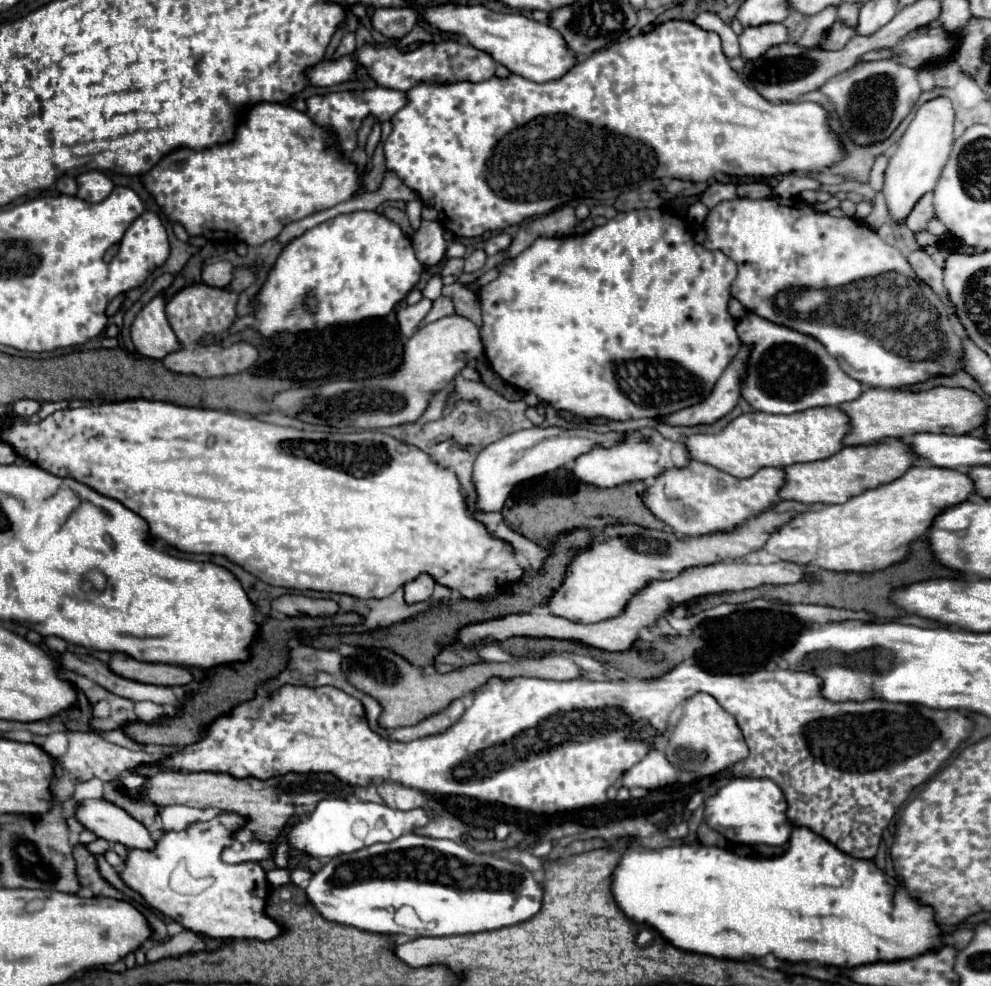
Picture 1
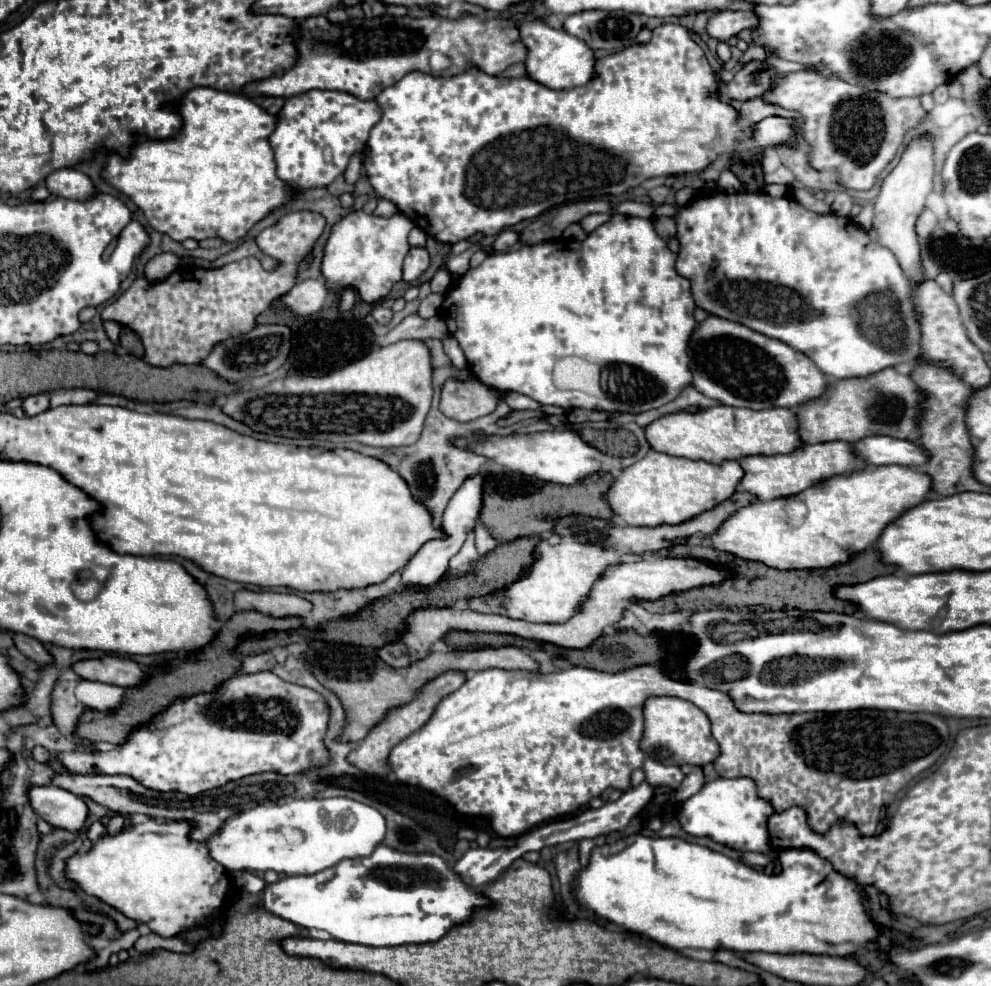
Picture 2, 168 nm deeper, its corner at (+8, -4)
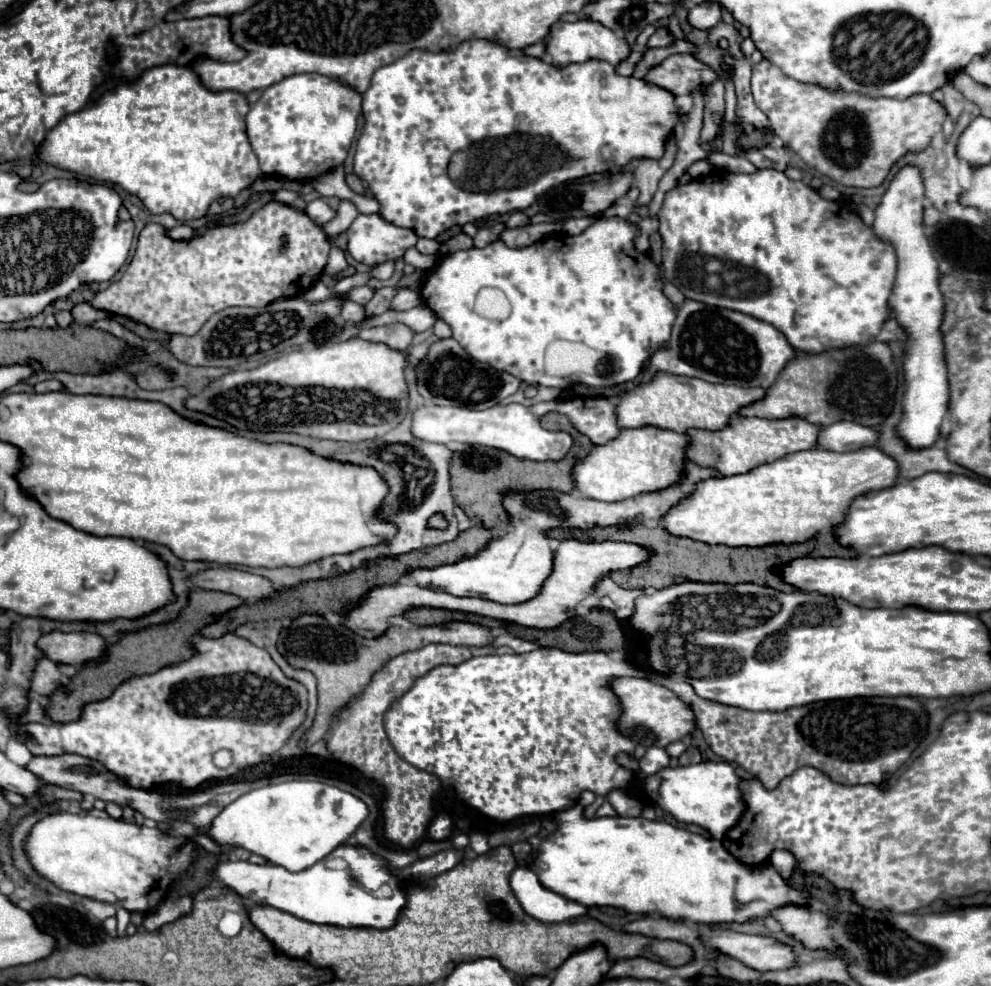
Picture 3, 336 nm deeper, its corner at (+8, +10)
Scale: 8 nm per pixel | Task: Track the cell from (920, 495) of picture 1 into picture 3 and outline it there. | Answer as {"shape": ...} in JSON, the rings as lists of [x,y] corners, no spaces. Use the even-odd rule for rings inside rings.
{"shape":[[[864,447],[858,451],[836,453],[824,449],[810,449],[792,453],[780,461],[760,465],[752,473],[732,475],[722,479],[706,479],[698,483],[698,489],[684,499],[680,505],[672,507],[664,517],[664,525],[670,533],[704,541],[708,545],[728,545],[728,547],[766,547],[766,545],[792,545],[804,543],[818,535],[822,529],[840,527],[848,515],[852,501],[864,493],[880,491],[896,485],[900,477],[900,467],[892,457],[888,457],[878,447]]]}

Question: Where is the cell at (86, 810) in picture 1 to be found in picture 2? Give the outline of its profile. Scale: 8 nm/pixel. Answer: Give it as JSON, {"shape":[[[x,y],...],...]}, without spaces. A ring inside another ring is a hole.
{"shape":[[[42,785],[42,787],[28,787],[26,791],[32,811],[44,821],[48,821],[52,827],[62,827],[68,831],[80,831],[84,827],[88,807],[84,801],[70,791],[64,791],[54,785]]]}

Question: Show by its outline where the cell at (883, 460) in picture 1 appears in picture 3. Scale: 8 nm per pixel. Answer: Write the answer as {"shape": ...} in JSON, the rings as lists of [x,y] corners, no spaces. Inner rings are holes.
{"shape":[[[732,417],[732,421],[722,431],[698,431],[690,429],[688,435],[692,445],[688,449],[688,459],[702,467],[716,467],[722,475],[744,475],[762,463],[772,463],[786,455],[808,451],[818,445],[820,427],[812,425],[800,417],[790,419],[760,419],[760,417]]]}

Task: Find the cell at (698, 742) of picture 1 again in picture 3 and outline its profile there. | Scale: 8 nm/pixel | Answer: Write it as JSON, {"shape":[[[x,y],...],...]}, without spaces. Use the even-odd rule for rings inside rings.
{"shape":[[[620,677],[612,681],[612,687],[624,705],[618,729],[634,743],[644,747],[668,747],[674,741],[682,741],[696,729],[692,707],[686,705],[674,691],[638,677]]]}

